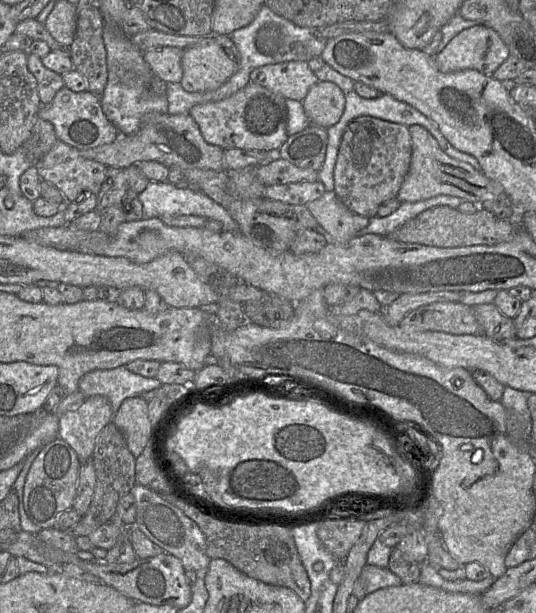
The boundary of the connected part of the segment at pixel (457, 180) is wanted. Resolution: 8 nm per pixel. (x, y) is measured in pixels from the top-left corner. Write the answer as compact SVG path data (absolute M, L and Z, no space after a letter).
M412 125L408 128L412 140L412 155L410 169L396 196L401 203L422 201L437 195L451 195L477 205L486 200L500 200L507 206L512 206L500 183L489 179L470 164L448 156L422 126Z

